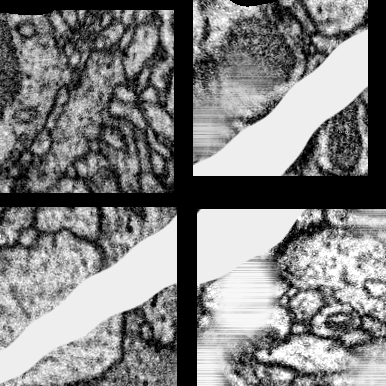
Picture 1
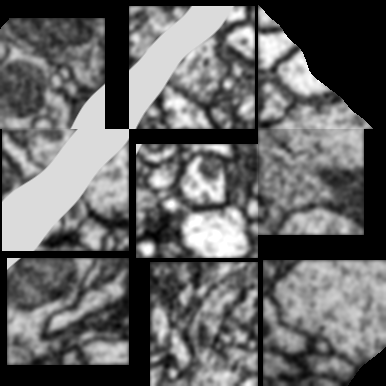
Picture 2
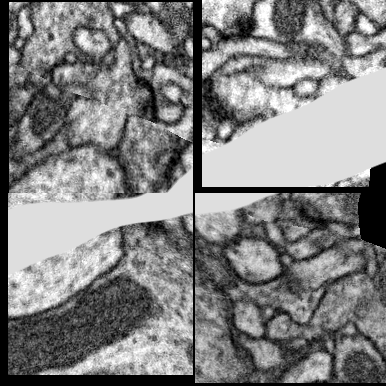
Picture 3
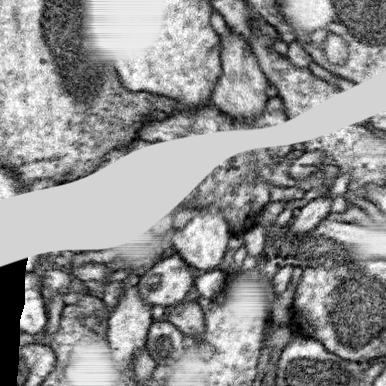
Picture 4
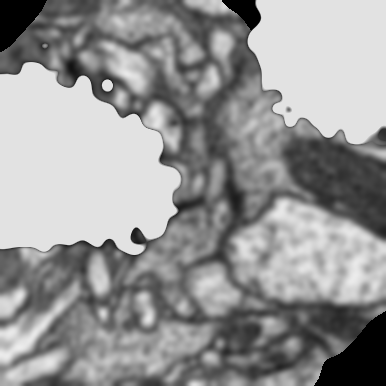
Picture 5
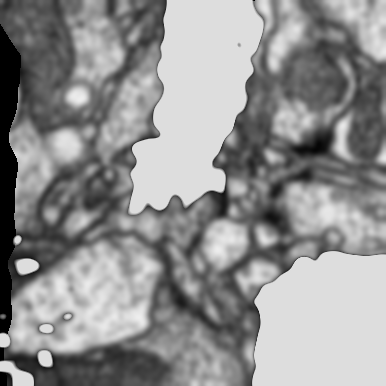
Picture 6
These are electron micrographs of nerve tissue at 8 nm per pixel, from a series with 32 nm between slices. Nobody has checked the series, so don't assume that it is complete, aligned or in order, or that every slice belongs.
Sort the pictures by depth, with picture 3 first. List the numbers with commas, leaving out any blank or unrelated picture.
3, 5, 6, 4, 1, 2

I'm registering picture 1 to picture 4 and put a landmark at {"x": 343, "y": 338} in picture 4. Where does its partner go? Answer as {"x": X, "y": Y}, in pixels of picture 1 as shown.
{"x": 287, "y": 72}

